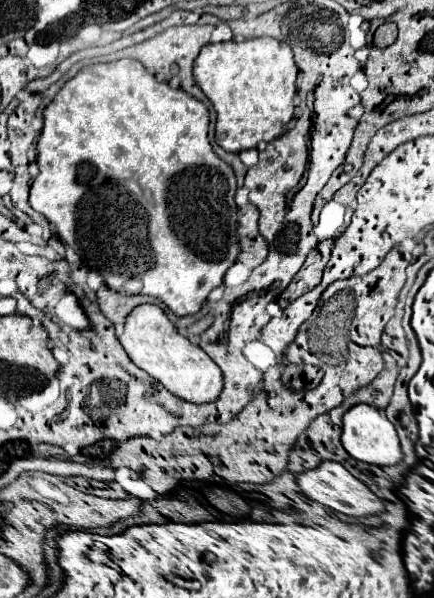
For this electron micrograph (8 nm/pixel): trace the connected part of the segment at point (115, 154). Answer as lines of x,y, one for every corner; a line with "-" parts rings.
127,58
127,60
113,60
113,62
105,62
105,64
83,66
69,82
65,82
65,86
57,92
57,96
47,104
47,108
43,112
43,130
41,130
41,136
37,142
39,176
31,184
29,204
35,212
43,214
57,228
59,238
69,248
75,250
75,254
81,258
81,262
87,268
97,270
103,276
105,284
111,290
123,292
123,284
129,278
137,276
143,280
141,294
159,298
177,316
195,314
201,310
209,292
223,282
227,268
235,264
237,254
239,254
239,246
237,246
237,238
235,238
235,230
237,230
237,206
235,206
237,180
235,180
235,172
229,164
225,164
213,152
209,138
207,138
207,128
209,128
207,106
203,102
195,100
185,90
171,88
167,82
159,82
141,66
141,62

